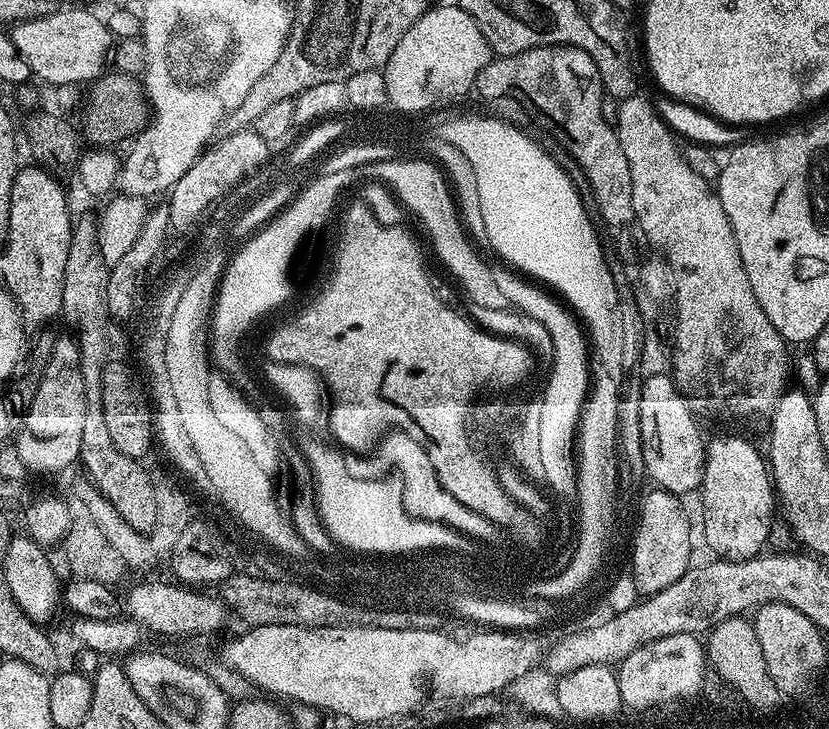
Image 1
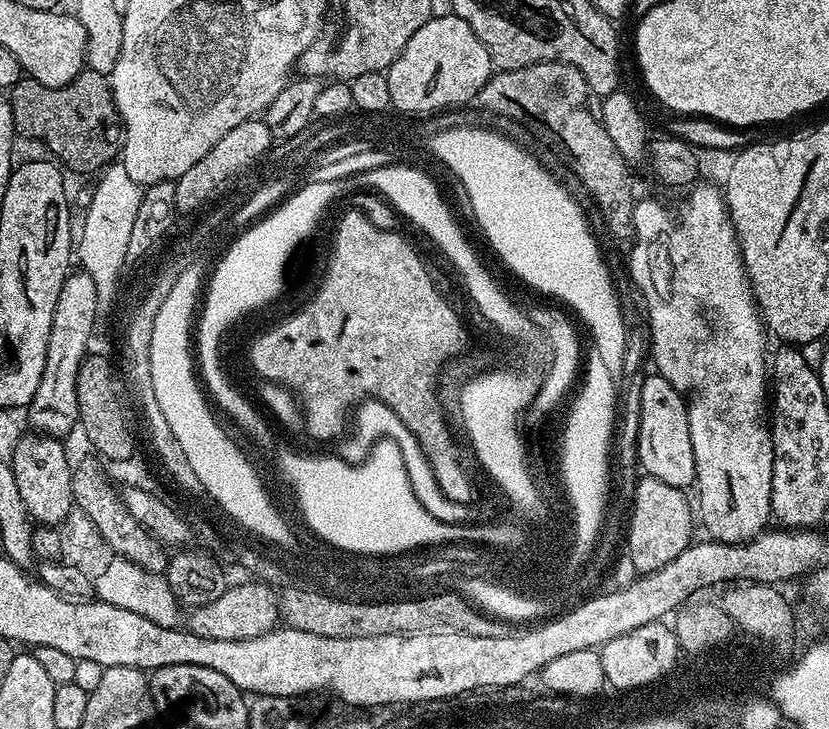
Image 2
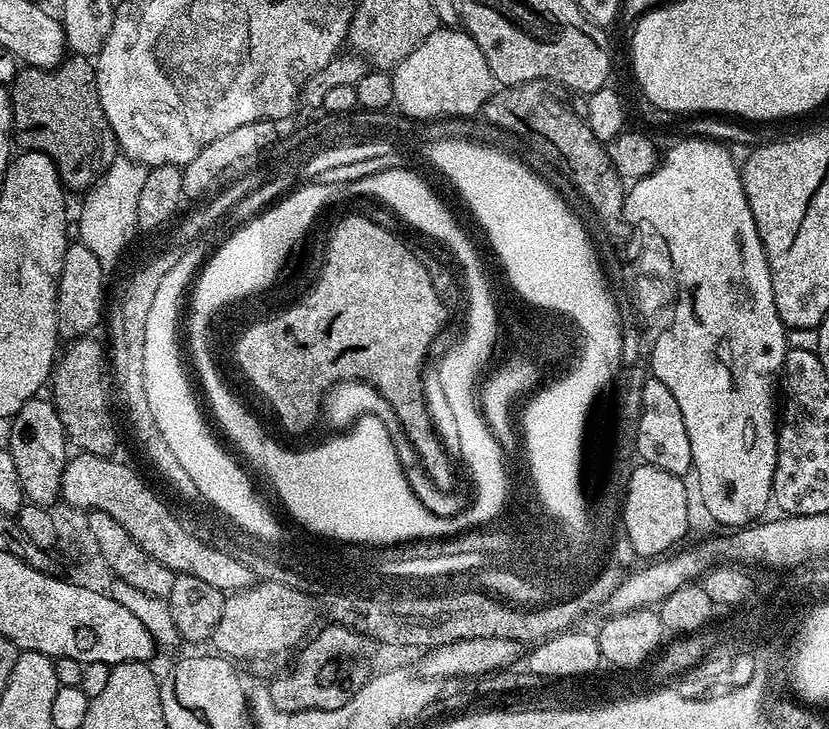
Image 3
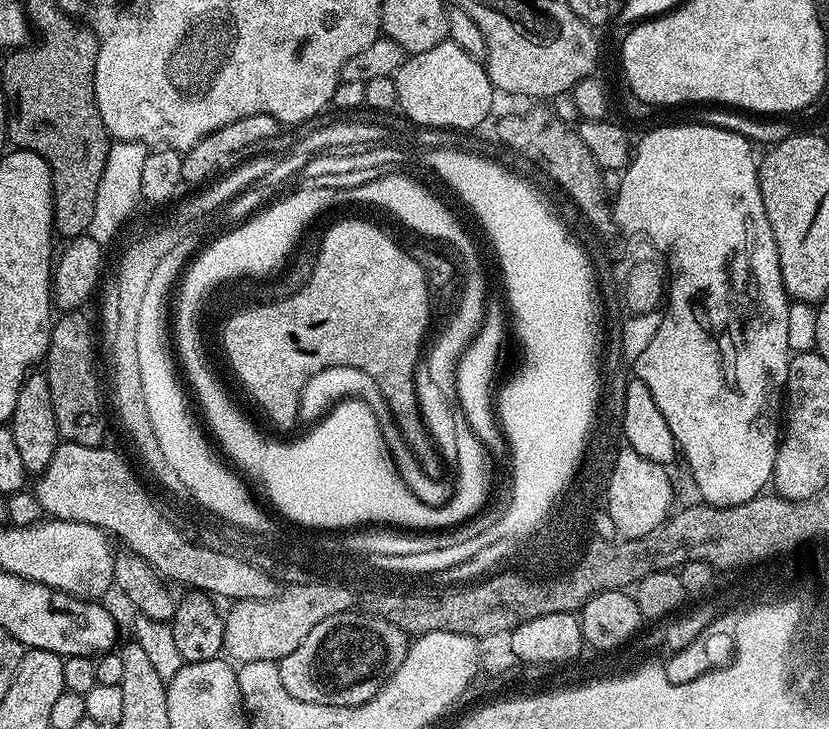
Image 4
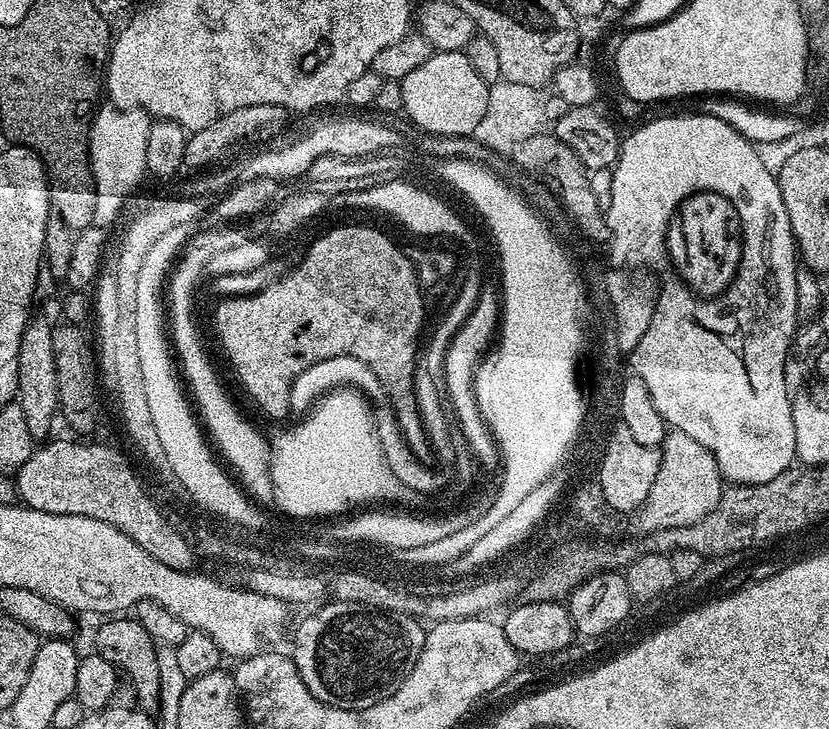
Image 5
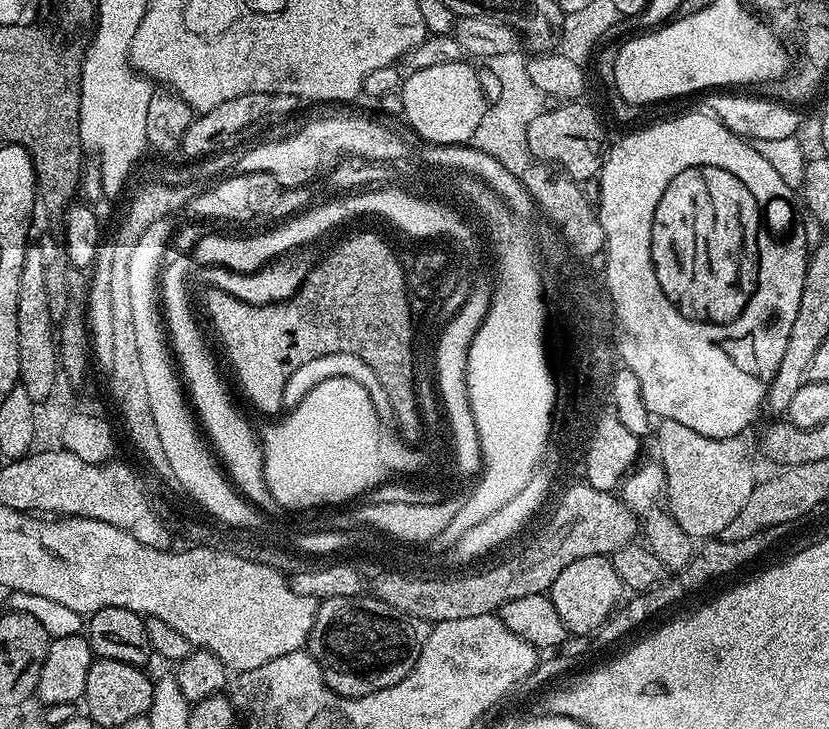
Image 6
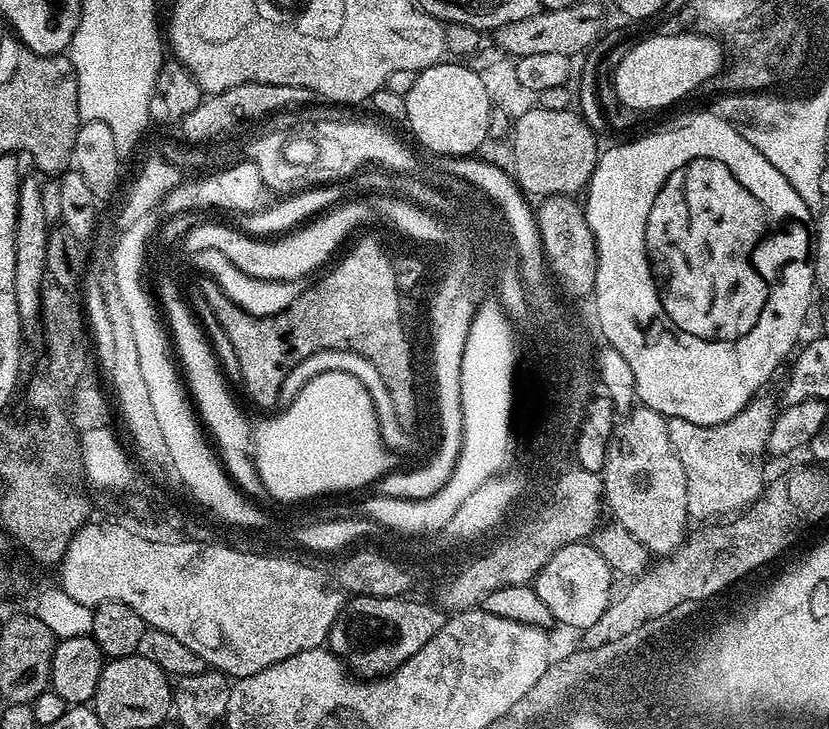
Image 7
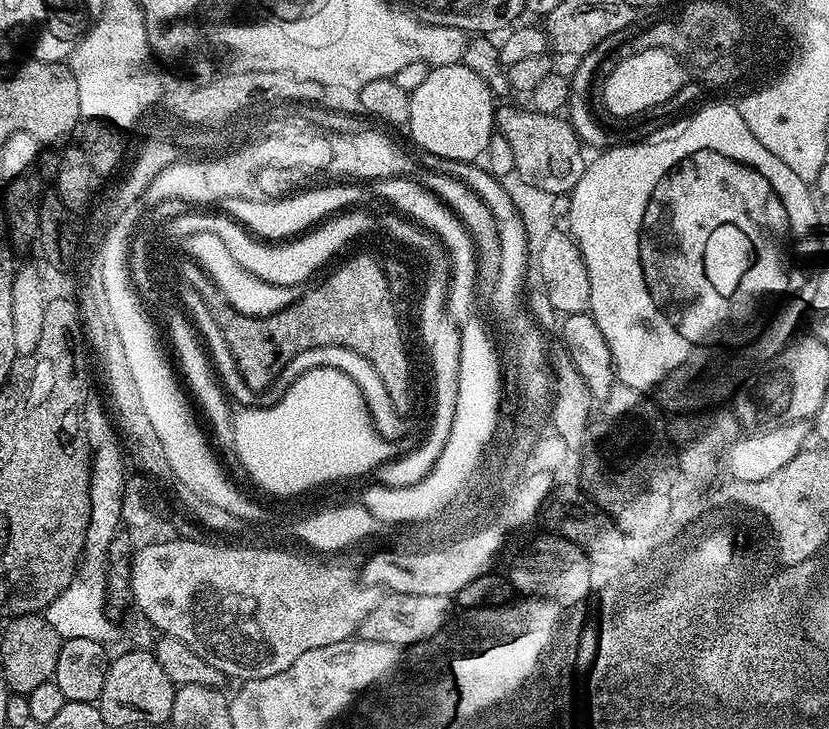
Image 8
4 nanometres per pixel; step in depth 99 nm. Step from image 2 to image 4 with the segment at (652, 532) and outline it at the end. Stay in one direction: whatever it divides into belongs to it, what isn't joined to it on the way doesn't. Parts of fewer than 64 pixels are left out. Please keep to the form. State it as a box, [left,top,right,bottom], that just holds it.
[606,448,673,540]

